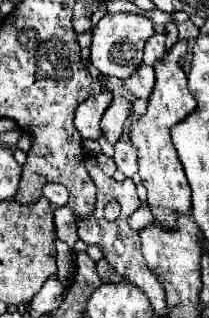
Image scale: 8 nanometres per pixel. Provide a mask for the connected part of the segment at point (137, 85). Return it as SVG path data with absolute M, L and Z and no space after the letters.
M142 63L136 67L136 71L130 77L122 79L122 83L124 83L126 91L132 93L134 97L148 99L148 93L152 93L152 85L154 85L154 71L152 71L152 67Z

